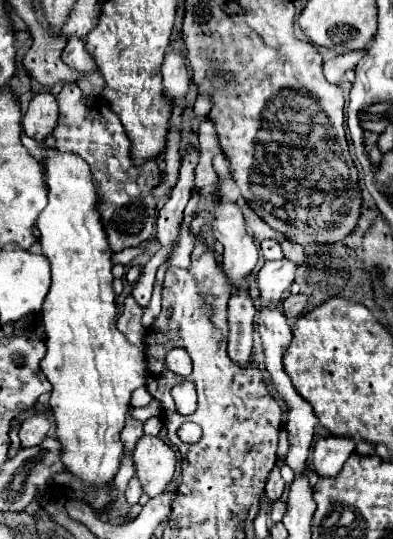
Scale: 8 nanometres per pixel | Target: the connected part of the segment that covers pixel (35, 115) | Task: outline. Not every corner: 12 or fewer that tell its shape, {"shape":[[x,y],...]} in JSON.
{"shape":[[40,91],[22,117],[28,137],[44,141],[54,131],[58,105]]}

